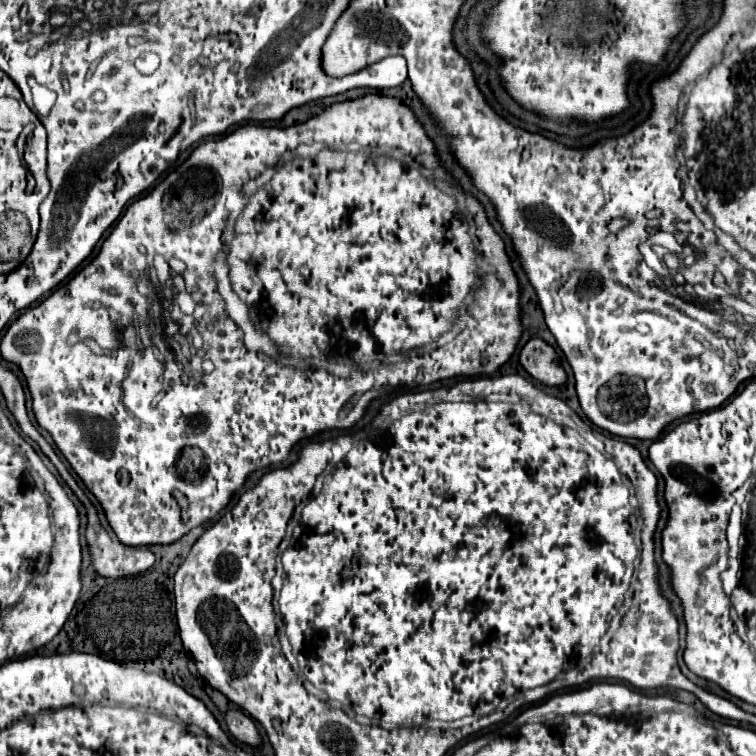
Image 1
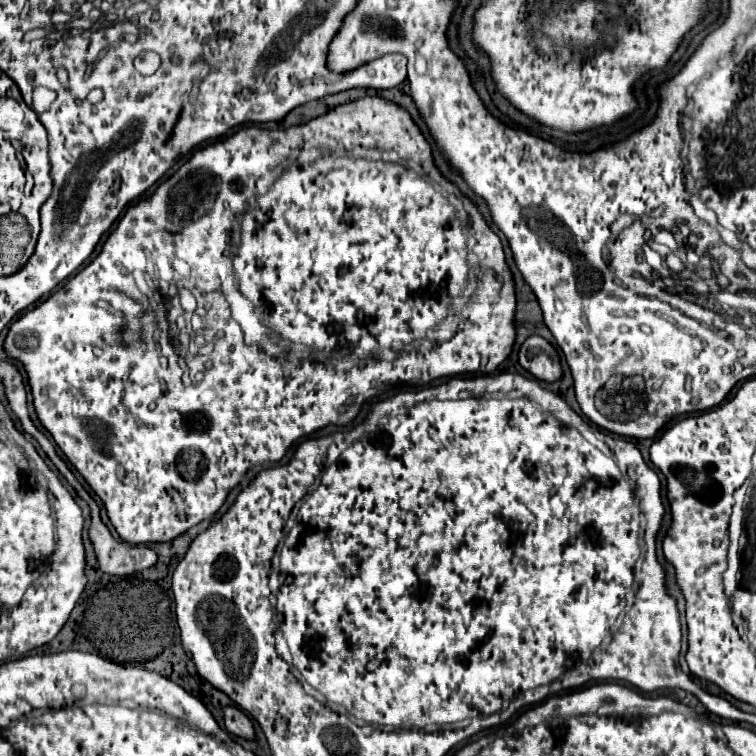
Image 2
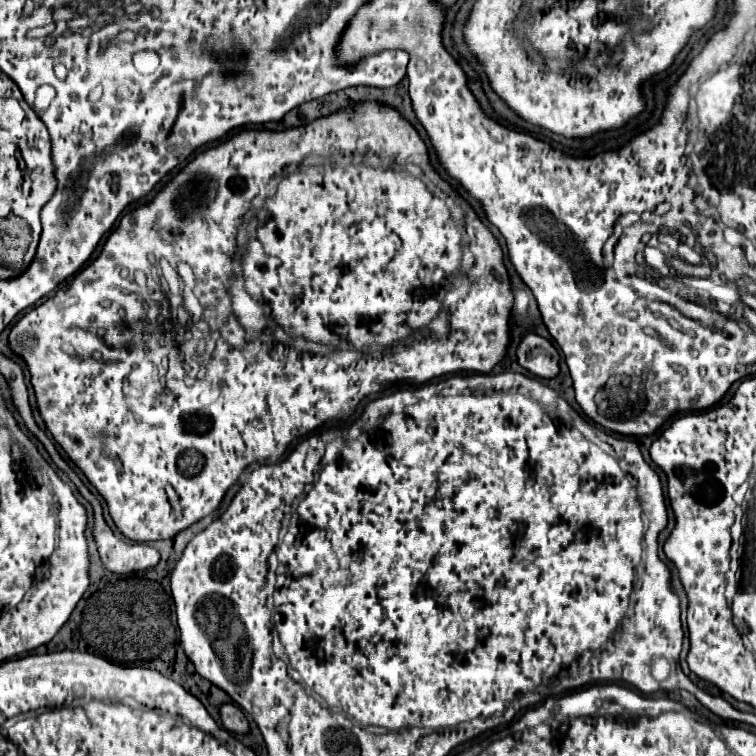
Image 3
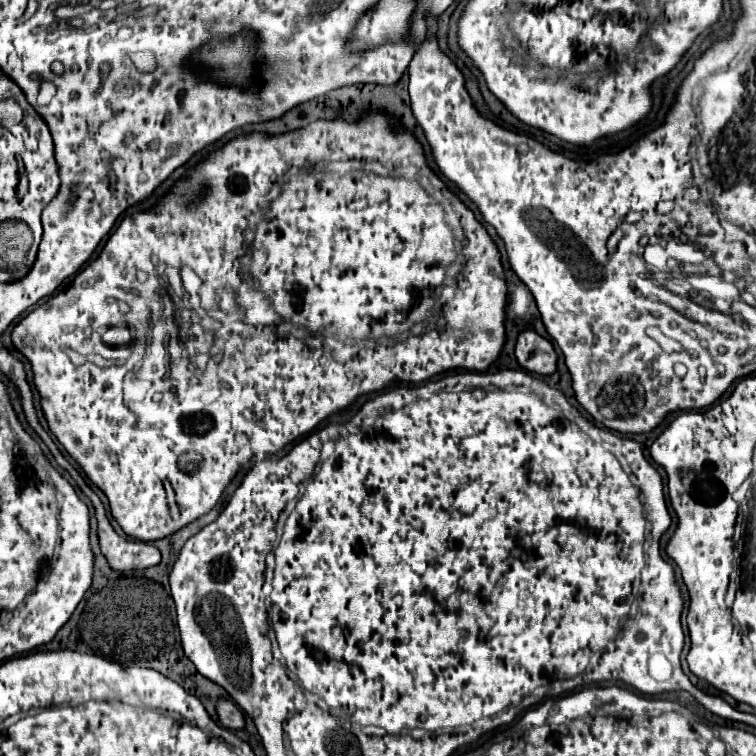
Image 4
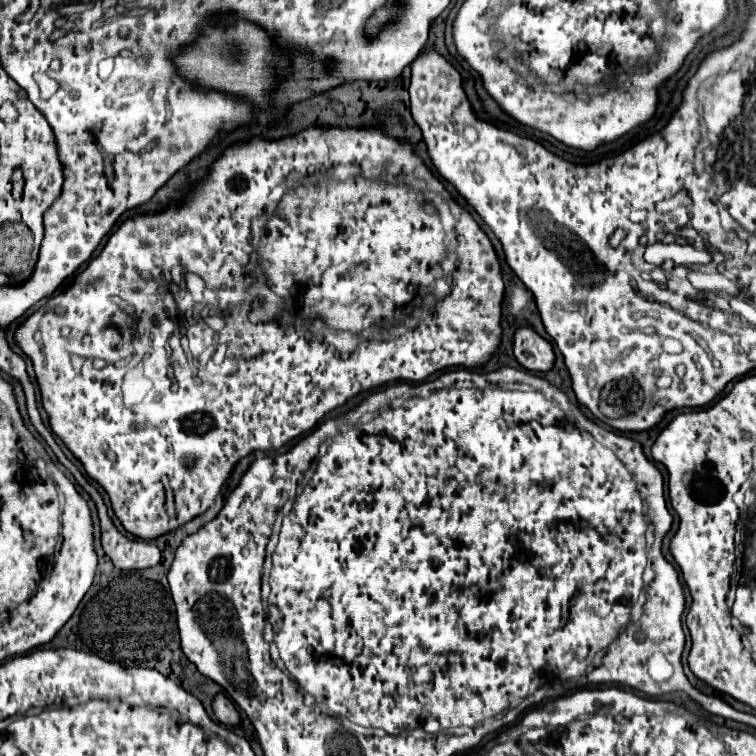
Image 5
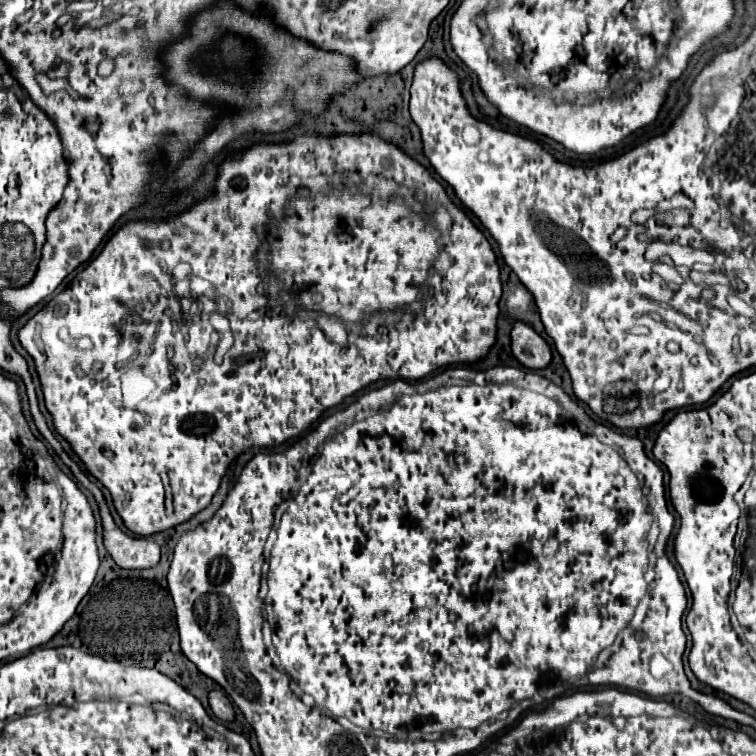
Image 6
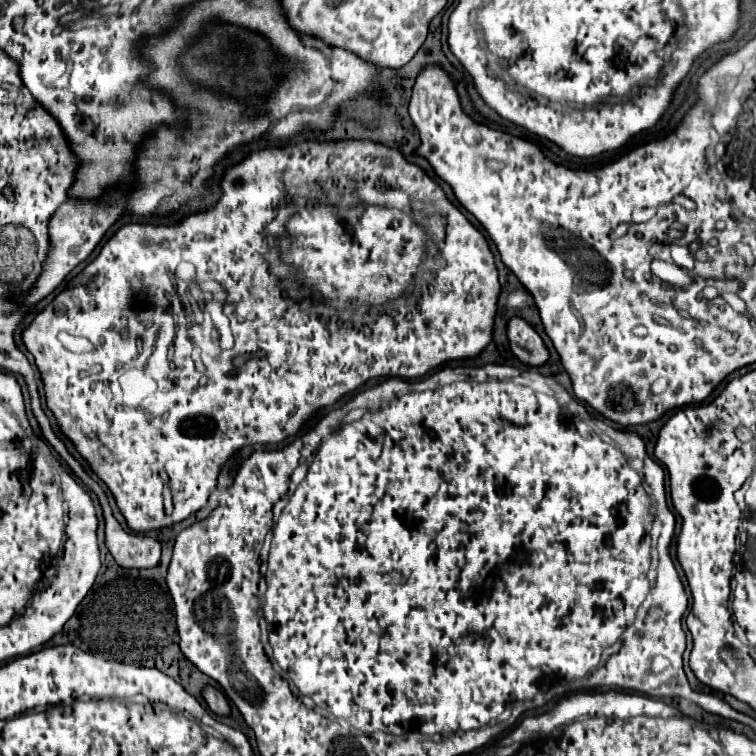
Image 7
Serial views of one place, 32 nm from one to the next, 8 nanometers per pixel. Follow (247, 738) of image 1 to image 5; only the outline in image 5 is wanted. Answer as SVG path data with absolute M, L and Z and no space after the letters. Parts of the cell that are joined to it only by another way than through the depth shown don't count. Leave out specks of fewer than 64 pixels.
M224 694L214 696L214 714L224 726L238 726L240 724L240 712L232 704L232 700L226 698Z

